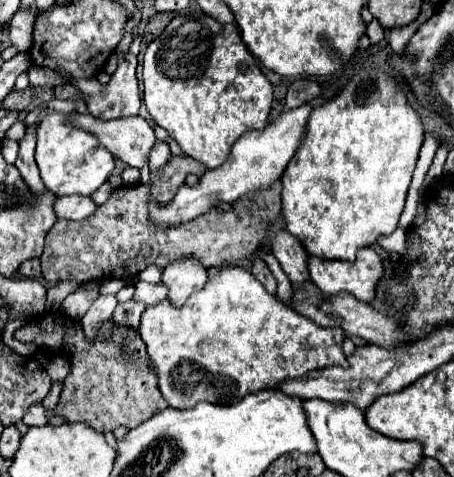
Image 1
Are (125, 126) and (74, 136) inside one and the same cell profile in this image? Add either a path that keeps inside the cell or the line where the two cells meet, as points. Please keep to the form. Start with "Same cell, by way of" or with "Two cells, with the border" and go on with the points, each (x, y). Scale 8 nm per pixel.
Two cells, with the border (74, 113), (73, 124), (76, 127), (81, 127), (86, 131), (94, 133), (100, 140), (100, 143), (107, 147), (117, 158)

